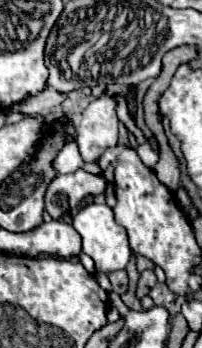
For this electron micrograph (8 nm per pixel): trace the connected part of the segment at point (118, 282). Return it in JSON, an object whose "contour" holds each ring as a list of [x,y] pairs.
{"contour":[[[126,270],[110,272],[108,278],[110,278],[110,282],[112,282],[114,292],[118,292],[118,294],[124,294],[124,292],[126,292],[126,288],[128,288],[128,276],[126,276]]]}

